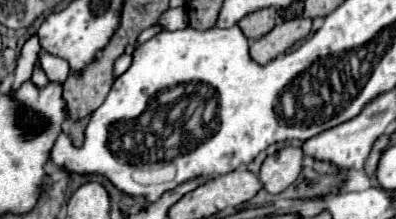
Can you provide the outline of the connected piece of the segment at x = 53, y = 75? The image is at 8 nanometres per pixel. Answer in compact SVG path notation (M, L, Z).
M42 53L40 55L40 65L46 71L46 75L48 75L50 81L64 83L68 79L68 75L70 75L70 65L64 59L54 57L50 53Z

